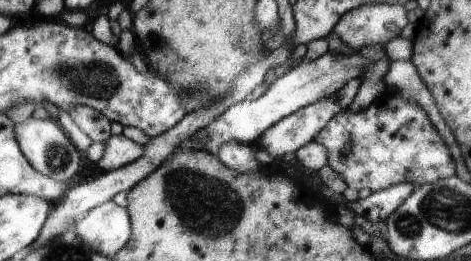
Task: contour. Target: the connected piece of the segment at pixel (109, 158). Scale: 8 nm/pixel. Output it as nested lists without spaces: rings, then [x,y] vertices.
[[[122,134],[114,135],[109,141],[106,141],[105,145],[104,157],[97,162],[97,166],[103,172],[125,167],[140,159],[146,152],[144,145],[136,143]]]

